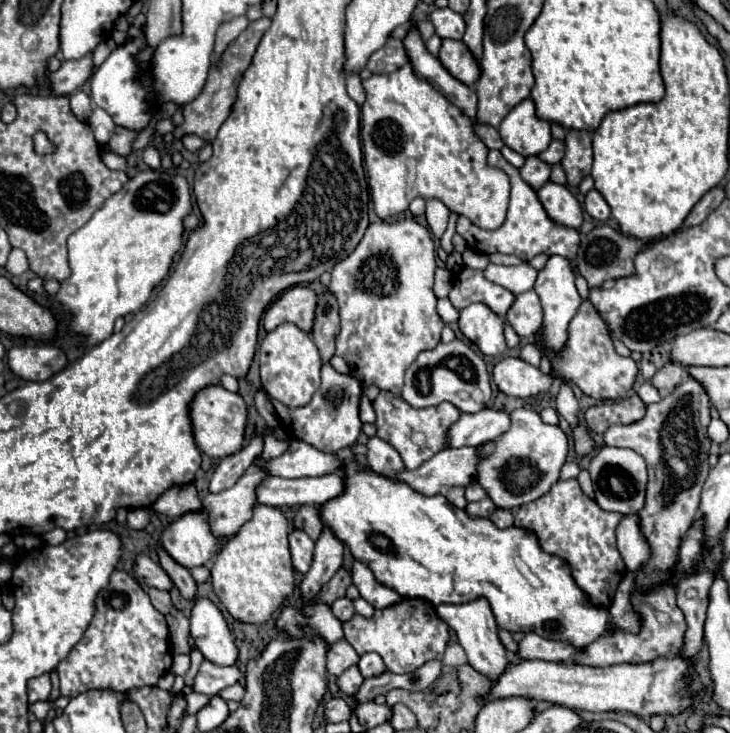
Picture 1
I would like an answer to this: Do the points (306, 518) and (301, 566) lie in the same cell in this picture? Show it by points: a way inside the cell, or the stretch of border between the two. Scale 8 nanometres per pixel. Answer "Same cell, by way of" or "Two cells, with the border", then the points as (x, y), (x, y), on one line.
Two cells, with the border (292, 529), (304, 531), (315, 542)

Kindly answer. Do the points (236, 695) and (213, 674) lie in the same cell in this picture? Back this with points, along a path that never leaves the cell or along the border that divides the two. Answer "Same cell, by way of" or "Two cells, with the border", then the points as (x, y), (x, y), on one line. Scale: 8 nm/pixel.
Two cells, with the border (219, 694), (223, 689), (226, 689), (227, 687), (234, 685), (236, 682), (243, 681)

